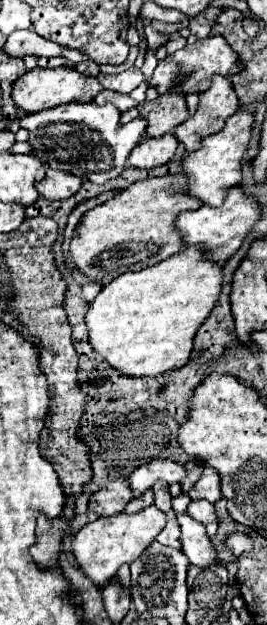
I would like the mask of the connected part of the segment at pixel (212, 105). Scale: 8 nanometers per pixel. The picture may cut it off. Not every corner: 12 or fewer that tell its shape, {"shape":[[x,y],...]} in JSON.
{"shape":[[213,77],[197,111],[173,135],[187,151],[239,109],[227,77]]}

